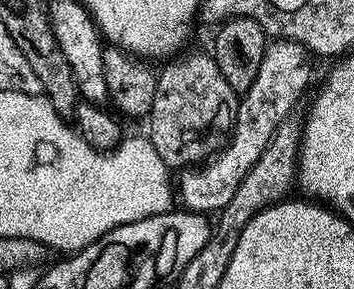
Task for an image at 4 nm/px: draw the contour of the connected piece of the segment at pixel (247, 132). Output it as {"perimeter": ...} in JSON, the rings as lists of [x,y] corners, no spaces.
{"perimeter":[[[278,39],[267,44],[266,54],[260,63],[260,71],[256,71],[256,79],[252,82],[252,87],[248,87],[246,93],[241,94],[238,99],[238,110],[234,120],[234,129],[230,132],[230,140],[214,154],[213,157],[201,162],[197,167],[187,167],[181,170],[179,179],[176,181],[176,197],[182,200],[181,208],[191,213],[201,213],[203,215],[217,214],[219,210],[225,208],[228,203],[232,203],[232,195],[236,195],[236,187],[244,183],[244,175],[256,167],[256,159],[264,155],[264,147],[272,143],[272,135],[276,135],[276,127],[284,123],[284,119],[295,112],[298,100],[302,97],[302,92],[310,85],[310,69],[306,66],[308,51],[300,43],[289,39]]]}

